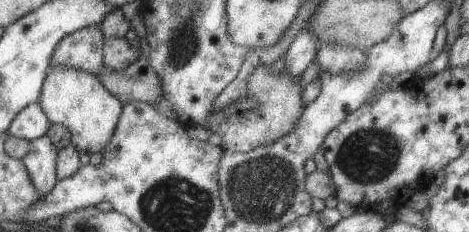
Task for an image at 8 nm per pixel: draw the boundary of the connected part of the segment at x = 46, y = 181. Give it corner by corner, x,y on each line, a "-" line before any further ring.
44,134
30,141
28,153
21,160
34,189
40,193
40,197
44,197
58,181
55,175
57,149

